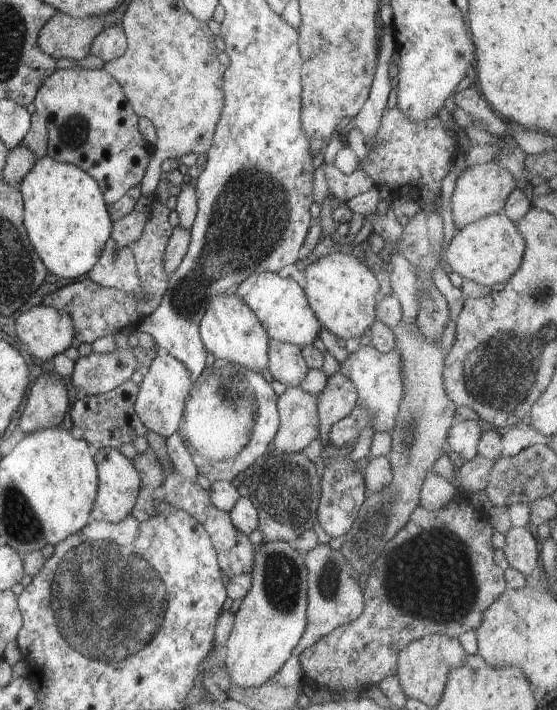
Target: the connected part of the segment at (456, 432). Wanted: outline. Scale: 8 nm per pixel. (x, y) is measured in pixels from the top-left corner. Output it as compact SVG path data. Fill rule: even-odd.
M481 421L455 422L447 432L447 450L456 451L462 458L469 461L477 455L477 446L484 431L485 426Z

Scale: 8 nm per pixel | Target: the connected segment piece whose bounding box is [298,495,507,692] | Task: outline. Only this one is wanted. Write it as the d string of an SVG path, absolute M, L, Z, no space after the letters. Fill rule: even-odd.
M467 495L460 499L451 500L445 507L437 511L429 511L424 507L416 507L410 515L410 520L396 533L394 538L391 538L385 544L381 555L374 561L369 572L366 588L364 588L363 597L365 602L362 614L353 621L340 625L338 628L311 644L306 650L303 650L299 655L303 674L306 678L310 678L312 682L326 686L333 691L345 692L346 690L365 690L372 686L378 686L385 678L393 677L397 674L398 655L402 649L412 641L421 639L428 635L446 635L448 637L458 637L459 634L477 631L483 621L485 610L507 589L505 581L505 570L501 569L492 560L495 548L493 547L494 527L490 524L488 517L482 512L478 512L477 508L470 505Z

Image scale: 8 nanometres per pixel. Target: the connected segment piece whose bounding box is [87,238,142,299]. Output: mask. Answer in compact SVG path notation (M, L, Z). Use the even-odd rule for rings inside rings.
M112 238L106 241L98 262L87 273L90 280L102 286L114 286L126 292L134 292L137 299L142 298L134 253L130 247L117 247Z

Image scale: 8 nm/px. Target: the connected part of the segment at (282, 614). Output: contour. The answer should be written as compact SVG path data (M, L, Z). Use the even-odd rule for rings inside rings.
M263 542L256 550L255 563L251 572L251 589L245 596L235 623L226 643L225 667L231 680L231 686L250 688L259 687L272 680L284 666L302 638L307 627L307 570L304 564L305 554L298 551L290 542Z

